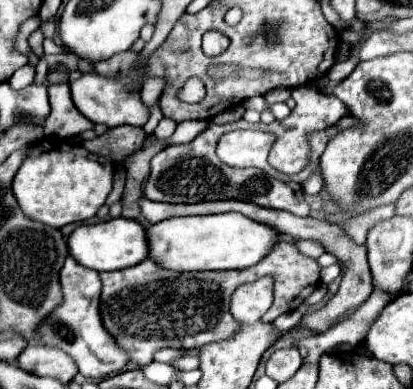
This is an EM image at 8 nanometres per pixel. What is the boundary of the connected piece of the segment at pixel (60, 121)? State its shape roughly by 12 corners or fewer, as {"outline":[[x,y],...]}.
{"outline":[[69,83],[49,85],[45,135],[65,139],[95,127],[71,103]]}

